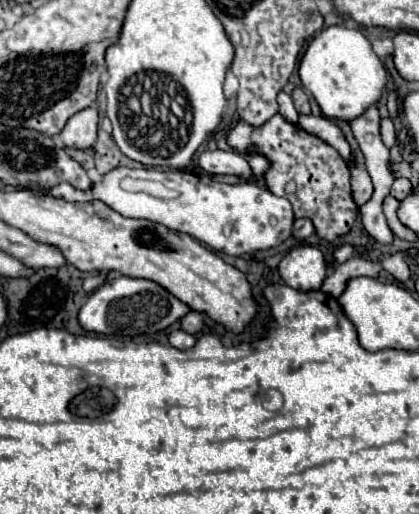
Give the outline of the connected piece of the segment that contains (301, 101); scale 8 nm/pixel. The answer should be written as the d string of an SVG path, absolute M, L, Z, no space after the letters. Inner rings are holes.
M295 87L295 89L293 89L293 93L291 93L291 97L293 97L295 109L297 109L299 113L305 113L305 115L309 115L309 113L311 113L311 109L309 109L309 99L307 99L307 95L305 95L305 91L303 91L303 89Z

